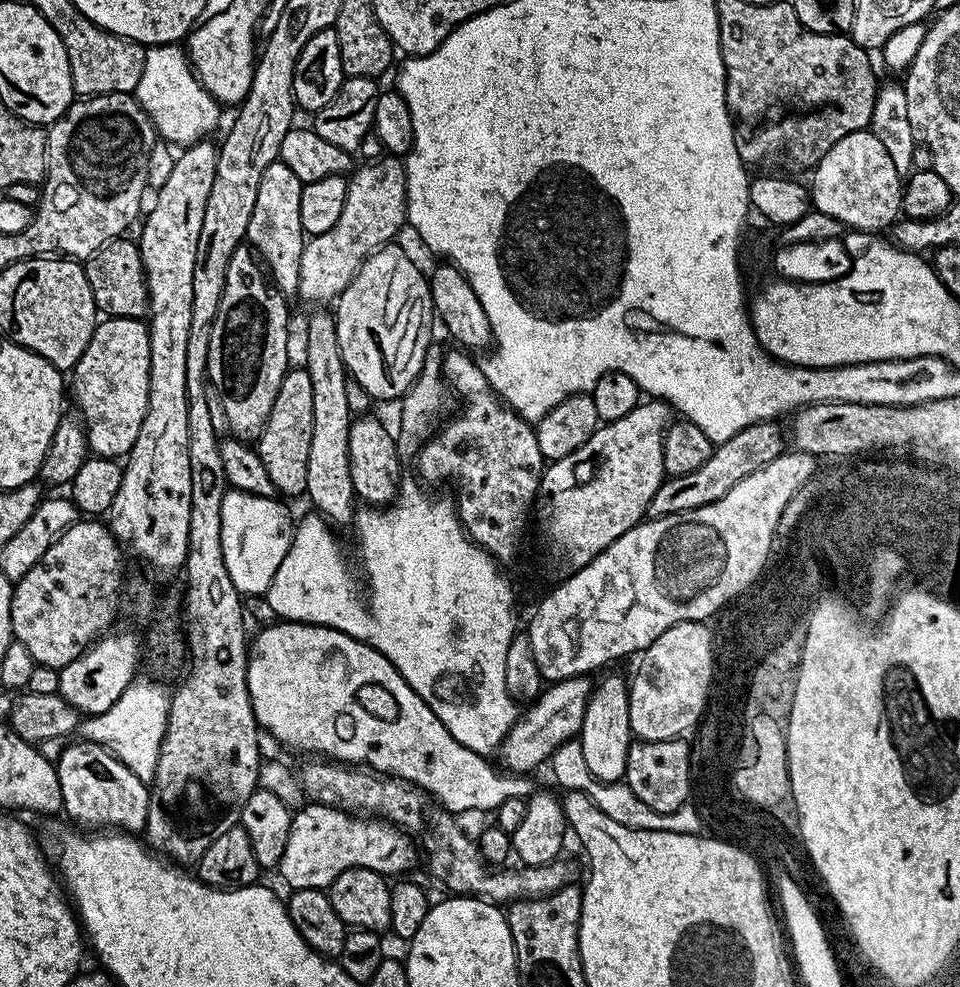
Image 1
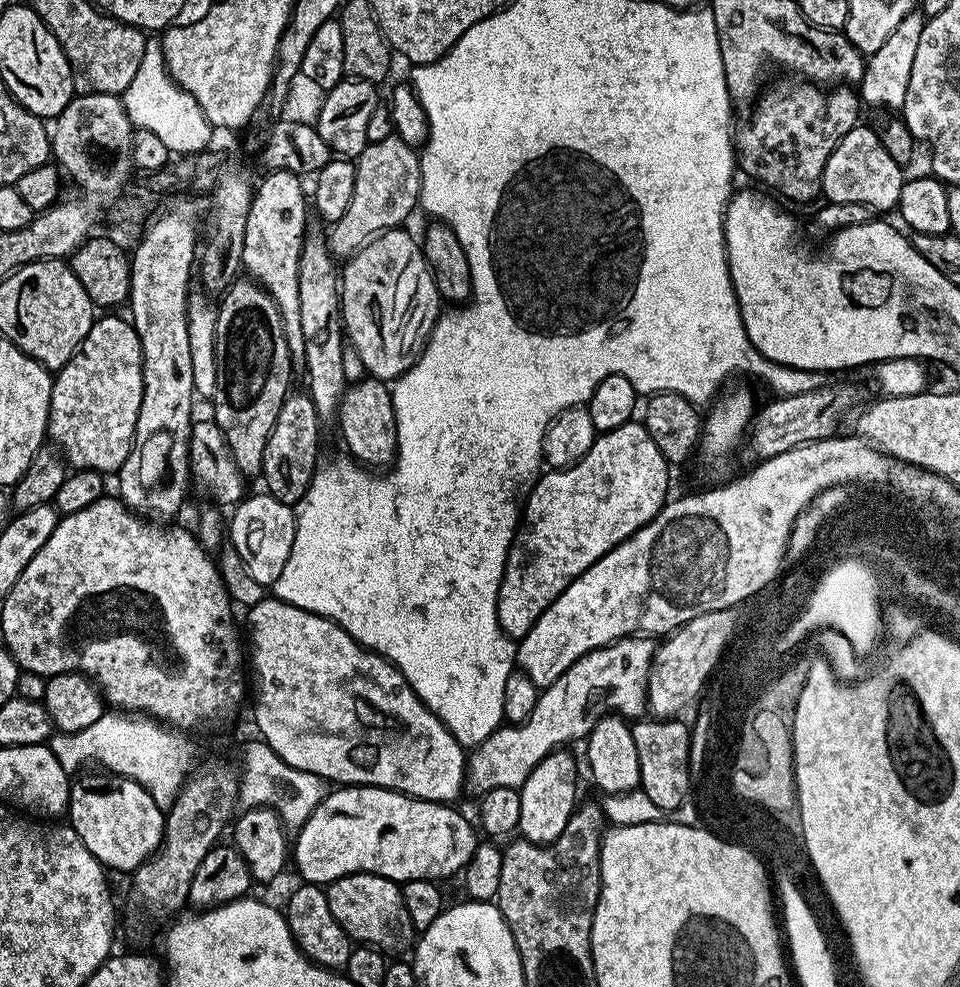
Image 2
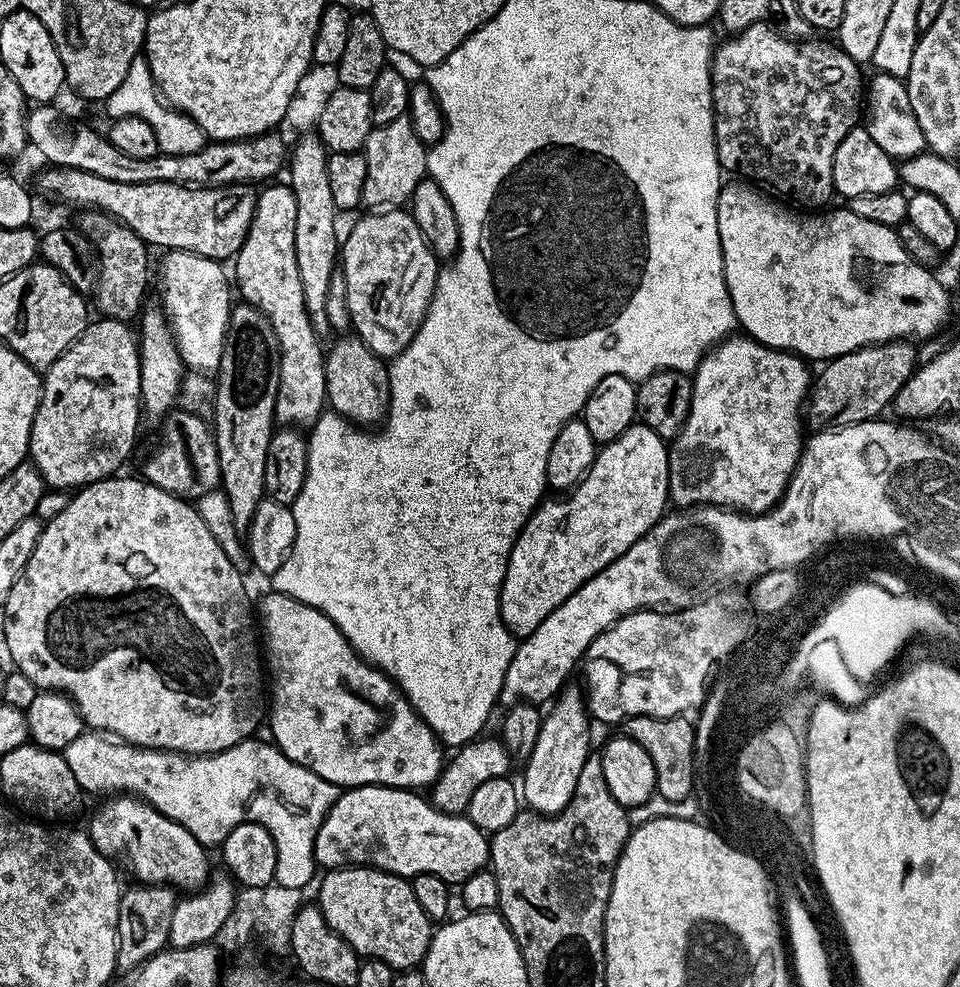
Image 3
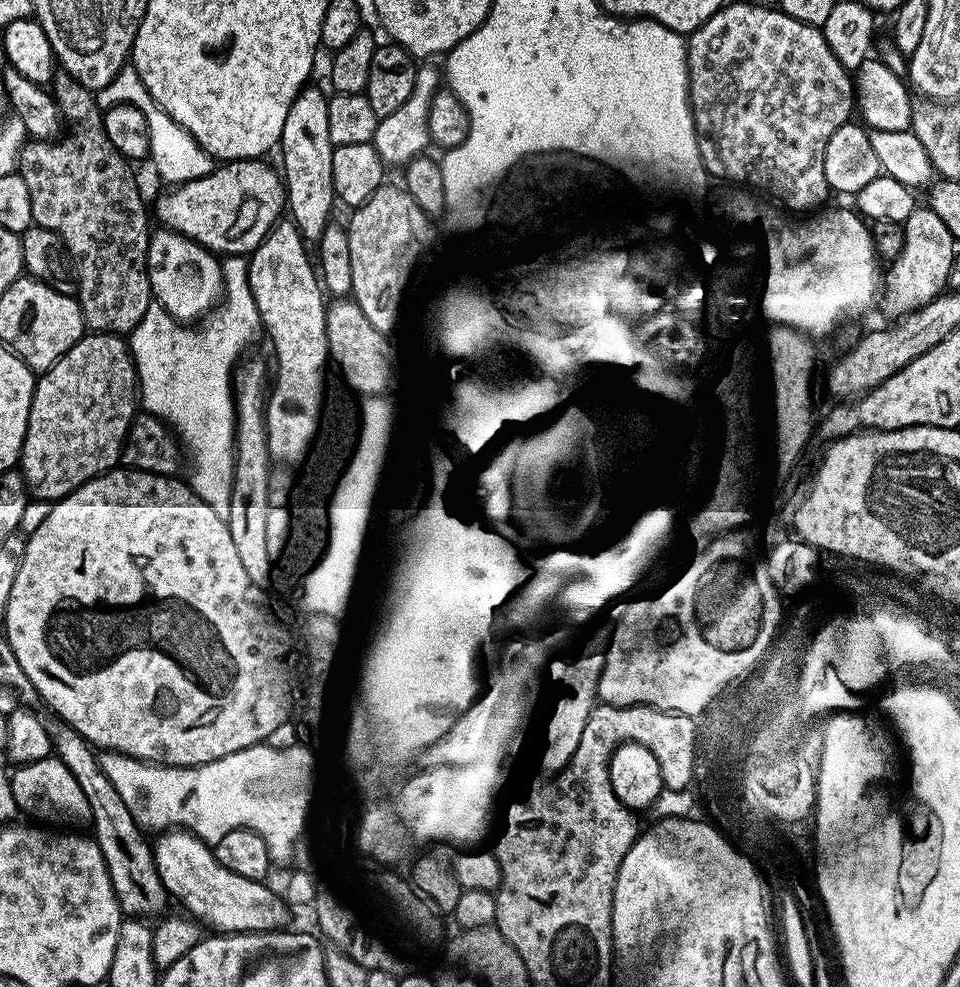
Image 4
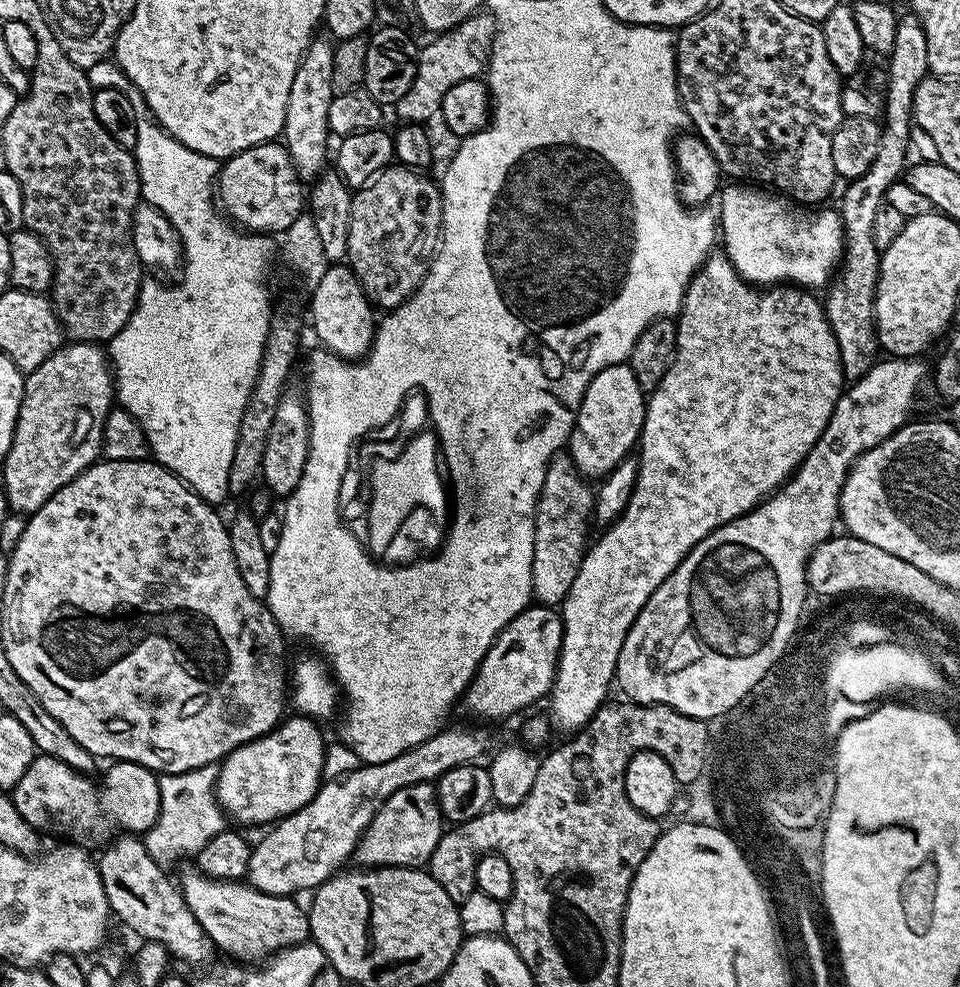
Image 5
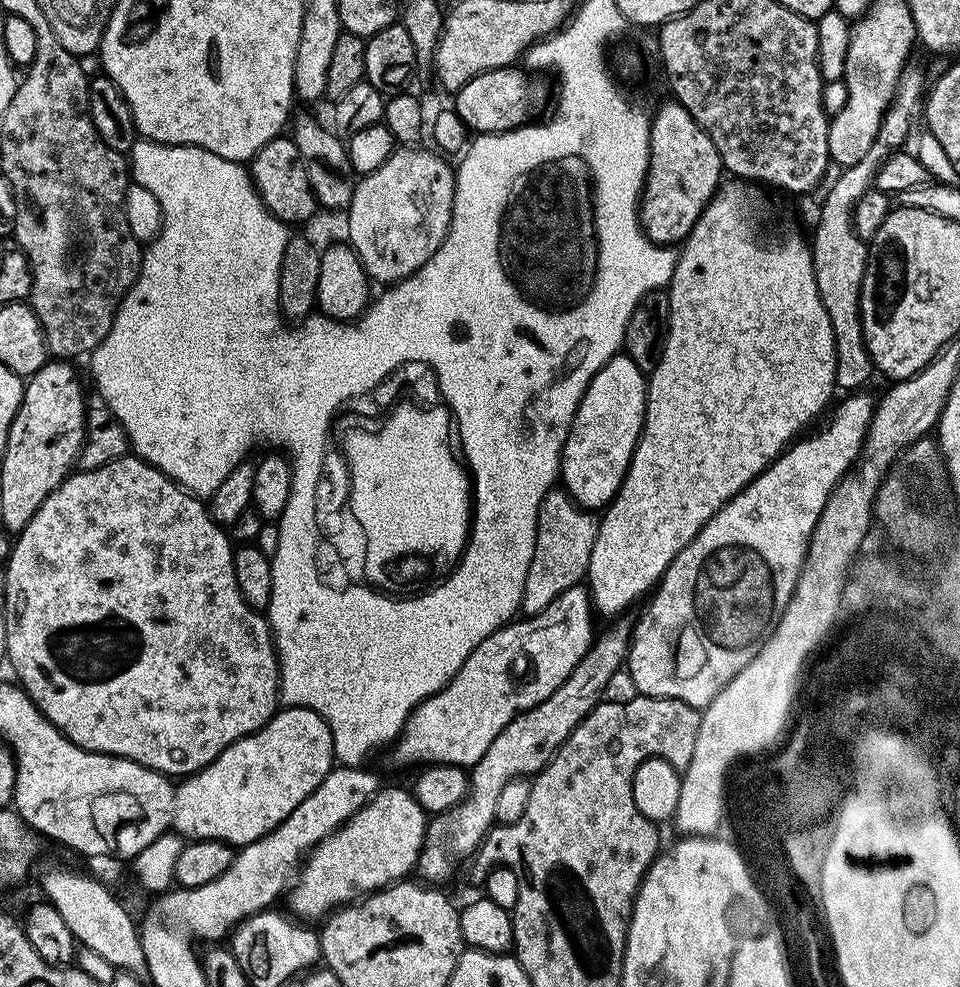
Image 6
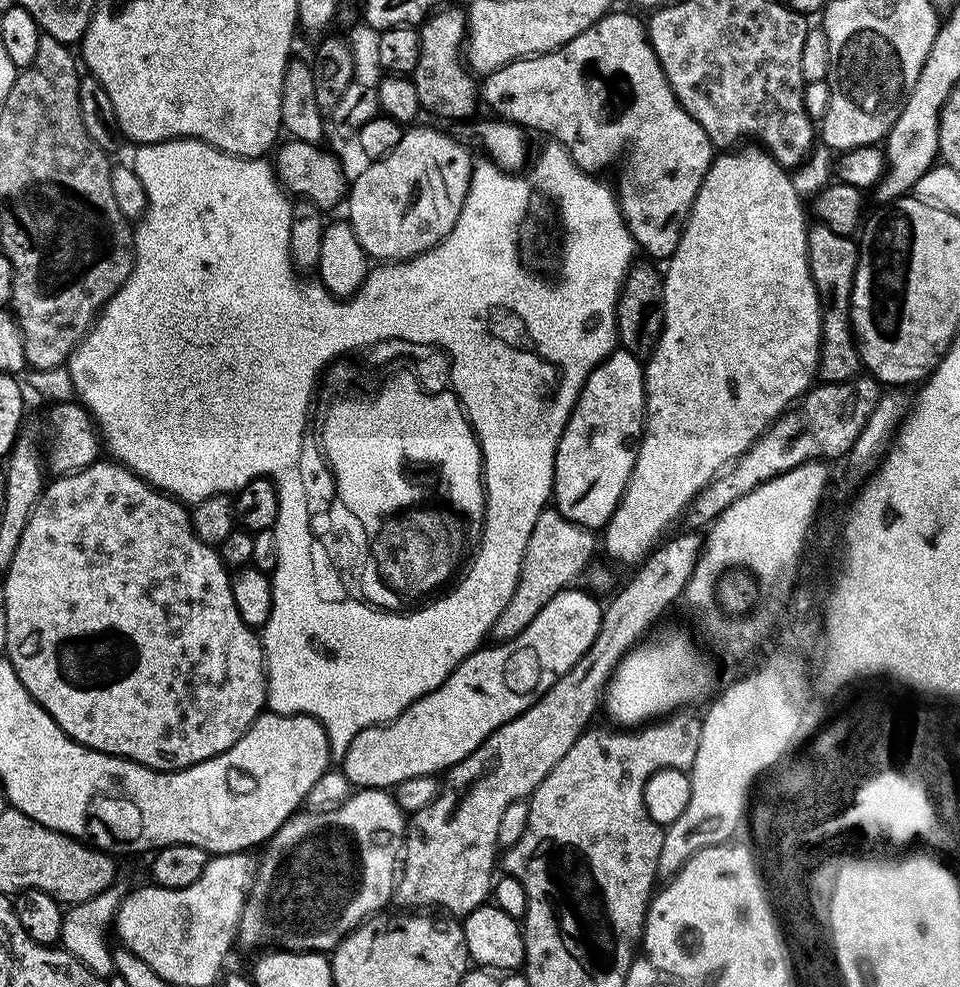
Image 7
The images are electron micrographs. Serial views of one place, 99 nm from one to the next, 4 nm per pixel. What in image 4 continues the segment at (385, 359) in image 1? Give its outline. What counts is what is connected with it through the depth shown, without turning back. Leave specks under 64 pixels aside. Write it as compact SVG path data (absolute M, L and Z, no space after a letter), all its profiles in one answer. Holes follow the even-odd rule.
M382 186L370 194L365 204L351 213L346 224L350 248L350 273L353 279L351 299L366 314L366 322L381 334L400 320L404 303L408 300L408 287L424 260L428 248L430 218L410 198L407 188Z

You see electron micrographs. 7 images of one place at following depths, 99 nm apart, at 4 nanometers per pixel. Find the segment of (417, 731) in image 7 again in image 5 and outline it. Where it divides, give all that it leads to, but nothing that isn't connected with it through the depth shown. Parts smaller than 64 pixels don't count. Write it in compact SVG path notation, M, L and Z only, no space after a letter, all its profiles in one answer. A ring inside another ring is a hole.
M529 606L519 612L496 636L476 667L462 704L480 720L504 720L549 695L556 683L556 661L564 637L561 613L552 606Z

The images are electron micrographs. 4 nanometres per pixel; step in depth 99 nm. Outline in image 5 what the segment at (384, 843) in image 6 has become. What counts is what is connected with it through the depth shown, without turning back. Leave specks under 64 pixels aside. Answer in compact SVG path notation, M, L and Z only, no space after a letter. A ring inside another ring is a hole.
M431 783L406 786L390 798L374 814L370 826L356 843L354 860L361 869L420 868L427 865L442 835L440 805L436 803L436 790Z

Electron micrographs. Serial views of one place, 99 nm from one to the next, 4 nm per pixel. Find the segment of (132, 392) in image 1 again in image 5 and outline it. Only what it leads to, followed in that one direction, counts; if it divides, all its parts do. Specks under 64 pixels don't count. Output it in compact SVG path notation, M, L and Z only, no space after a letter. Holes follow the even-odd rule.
M65 343L38 370L24 376L24 400L8 457L2 461L2 491L13 513L36 512L62 486L97 463L104 447L104 423L113 406L114 373L99 344Z

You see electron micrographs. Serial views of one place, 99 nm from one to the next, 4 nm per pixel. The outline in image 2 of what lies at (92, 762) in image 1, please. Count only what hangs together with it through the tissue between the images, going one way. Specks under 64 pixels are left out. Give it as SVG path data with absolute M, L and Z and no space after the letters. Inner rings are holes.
M81 775L76 778L81 778L81 780L73 779L71 781L68 789L66 820L76 831L78 838L82 838L86 850L90 850L90 854L94 854L94 858L98 858L98 862L104 865L105 869L111 870L113 873L116 871L131 874L135 872L139 864L149 860L160 848L160 843L164 841L166 812L165 809L157 806L154 798L150 798L150 794L146 794L146 790L142 786L138 786L138 782L134 782L125 776L99 775Z

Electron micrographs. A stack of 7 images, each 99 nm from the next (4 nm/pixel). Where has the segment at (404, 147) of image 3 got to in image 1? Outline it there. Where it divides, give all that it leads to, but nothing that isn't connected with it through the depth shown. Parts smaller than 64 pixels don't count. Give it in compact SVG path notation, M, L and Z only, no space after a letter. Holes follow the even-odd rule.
M385 154L378 160L364 162L359 165L351 173L348 180L348 189L346 190L346 206L342 206L342 214L338 218L338 222L334 222L334 226L330 230L326 230L326 234L318 234L317 236L308 236L304 242L302 250L302 262L300 263L300 290L299 299L304 299L308 304L316 304L312 306L324 306L329 302L335 301L346 290L346 286L350 286L350 282L356 277L356 271L363 266L368 257L373 256L376 251L384 247L385 244L393 243L397 239L396 235L400 232L400 227L405 227L406 213L408 211L408 191L406 190L406 174L404 173L404 160L397 158L391 154Z

